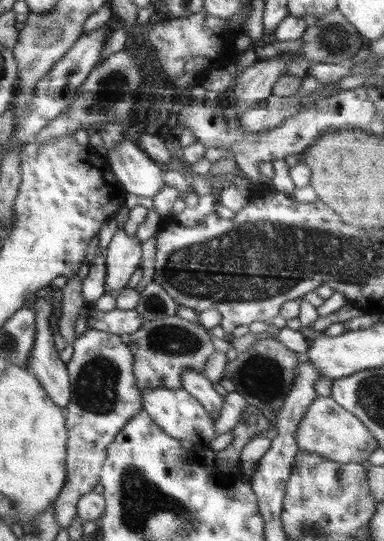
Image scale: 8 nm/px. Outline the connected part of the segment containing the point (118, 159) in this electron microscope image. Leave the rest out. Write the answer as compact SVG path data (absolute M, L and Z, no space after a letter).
M125 137L115 149L109 151L107 160L115 178L128 193L151 198L165 186L164 171L159 164L155 164L136 143Z

